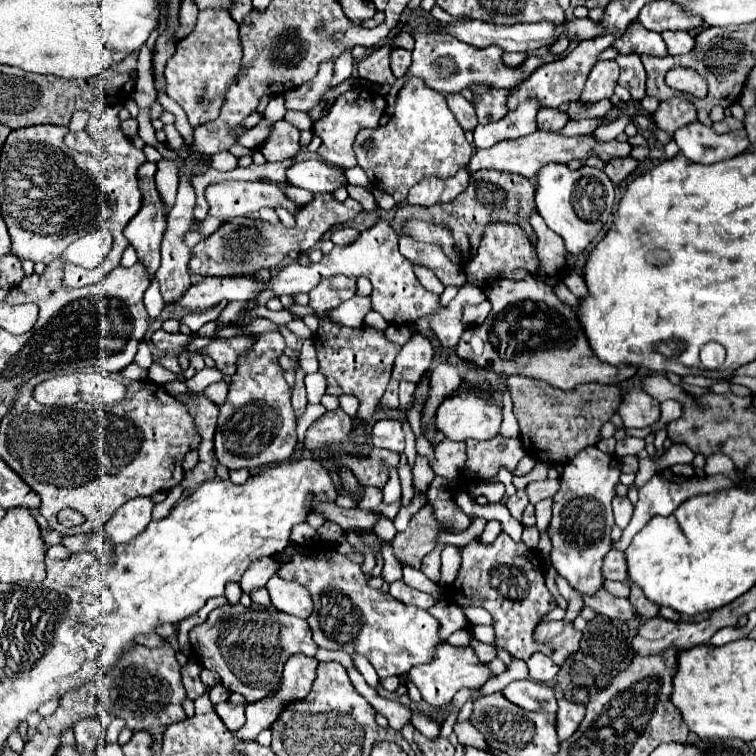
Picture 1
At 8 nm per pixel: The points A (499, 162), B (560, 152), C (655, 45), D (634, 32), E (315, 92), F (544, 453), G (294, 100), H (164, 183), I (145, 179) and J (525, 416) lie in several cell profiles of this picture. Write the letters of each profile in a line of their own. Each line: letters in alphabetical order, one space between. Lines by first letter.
A B
C D
E G
F J
H
I

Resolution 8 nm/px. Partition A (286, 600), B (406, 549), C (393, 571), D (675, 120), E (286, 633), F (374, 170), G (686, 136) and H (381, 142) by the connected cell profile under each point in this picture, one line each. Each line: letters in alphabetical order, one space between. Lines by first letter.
A
B
C
D
E
F H
G

